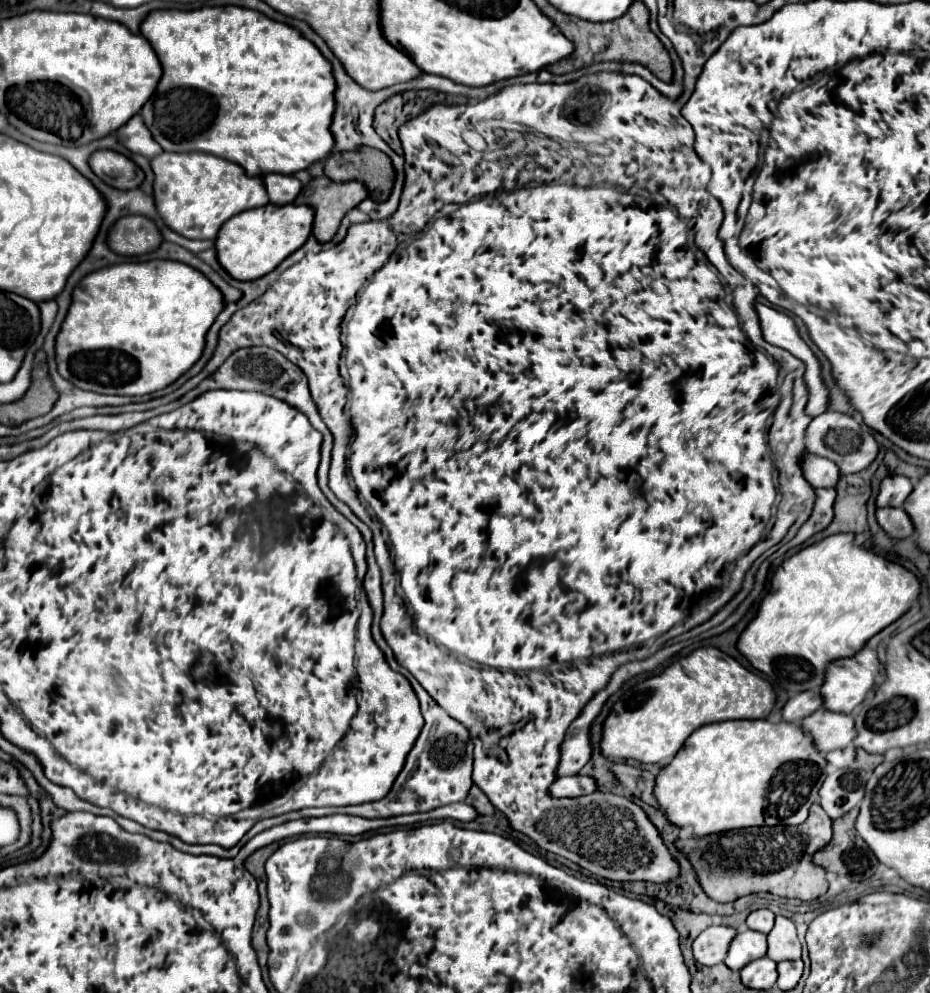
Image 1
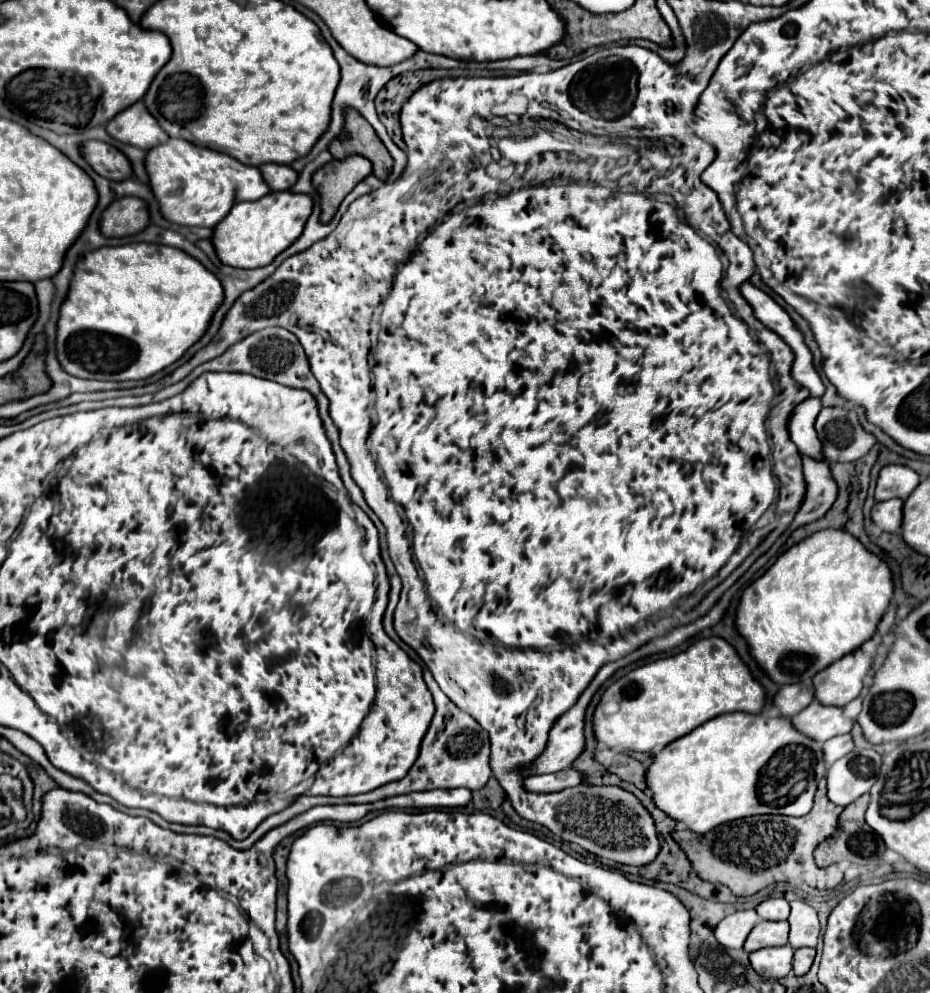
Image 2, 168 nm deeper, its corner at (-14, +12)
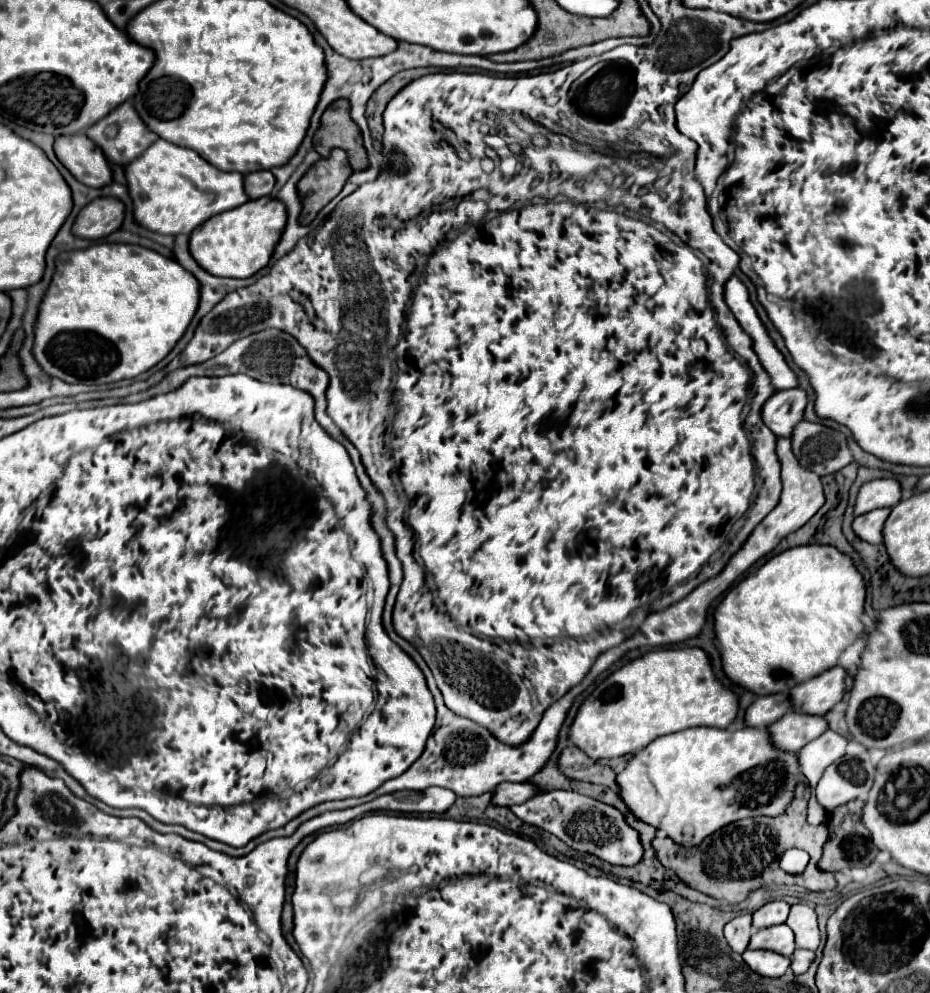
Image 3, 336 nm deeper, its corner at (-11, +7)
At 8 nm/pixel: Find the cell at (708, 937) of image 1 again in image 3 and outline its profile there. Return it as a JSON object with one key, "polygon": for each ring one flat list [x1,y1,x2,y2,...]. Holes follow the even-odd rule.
{"polygon":[[741,914,733,918,729,924,725,924,725,940,737,954,743,954,747,950,751,932,753,932,751,914]]}

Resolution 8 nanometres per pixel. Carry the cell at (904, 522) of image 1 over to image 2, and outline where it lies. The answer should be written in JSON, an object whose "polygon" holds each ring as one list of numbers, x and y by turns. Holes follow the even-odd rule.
{"polygon":[[888,499,888,501,876,503,870,511,872,523,886,533,898,531,902,523,902,503,904,503,902,499]]}

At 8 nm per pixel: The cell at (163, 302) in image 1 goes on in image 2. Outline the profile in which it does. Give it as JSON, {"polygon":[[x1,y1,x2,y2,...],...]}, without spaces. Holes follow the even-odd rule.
{"polygon":[[126,243,82,253,74,267,70,291,60,307,56,353,62,369,80,379,140,381,178,361,206,331,210,317,222,303,222,285,200,261,188,253,156,245]]}

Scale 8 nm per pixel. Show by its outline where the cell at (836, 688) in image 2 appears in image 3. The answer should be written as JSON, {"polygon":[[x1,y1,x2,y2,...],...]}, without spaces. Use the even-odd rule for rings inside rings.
{"polygon":[[835,666,791,690,793,708,805,714,827,714,845,696,847,670]]}

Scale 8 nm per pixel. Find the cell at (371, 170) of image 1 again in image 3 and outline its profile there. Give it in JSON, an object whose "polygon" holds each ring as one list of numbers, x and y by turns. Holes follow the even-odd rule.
{"polygon":[[337,100,325,110,325,114,321,118,321,128,317,130,317,134,313,138,313,148,323,158,327,158,333,148,341,148,347,152,351,168,355,172,369,168,361,130,351,120,349,104,345,100]]}

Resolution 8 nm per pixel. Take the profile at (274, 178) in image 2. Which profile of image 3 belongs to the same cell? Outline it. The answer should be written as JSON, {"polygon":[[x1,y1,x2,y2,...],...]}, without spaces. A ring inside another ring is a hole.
{"polygon":[[251,172,245,176,245,192,249,198,269,196,275,186,275,176,271,172]]}

